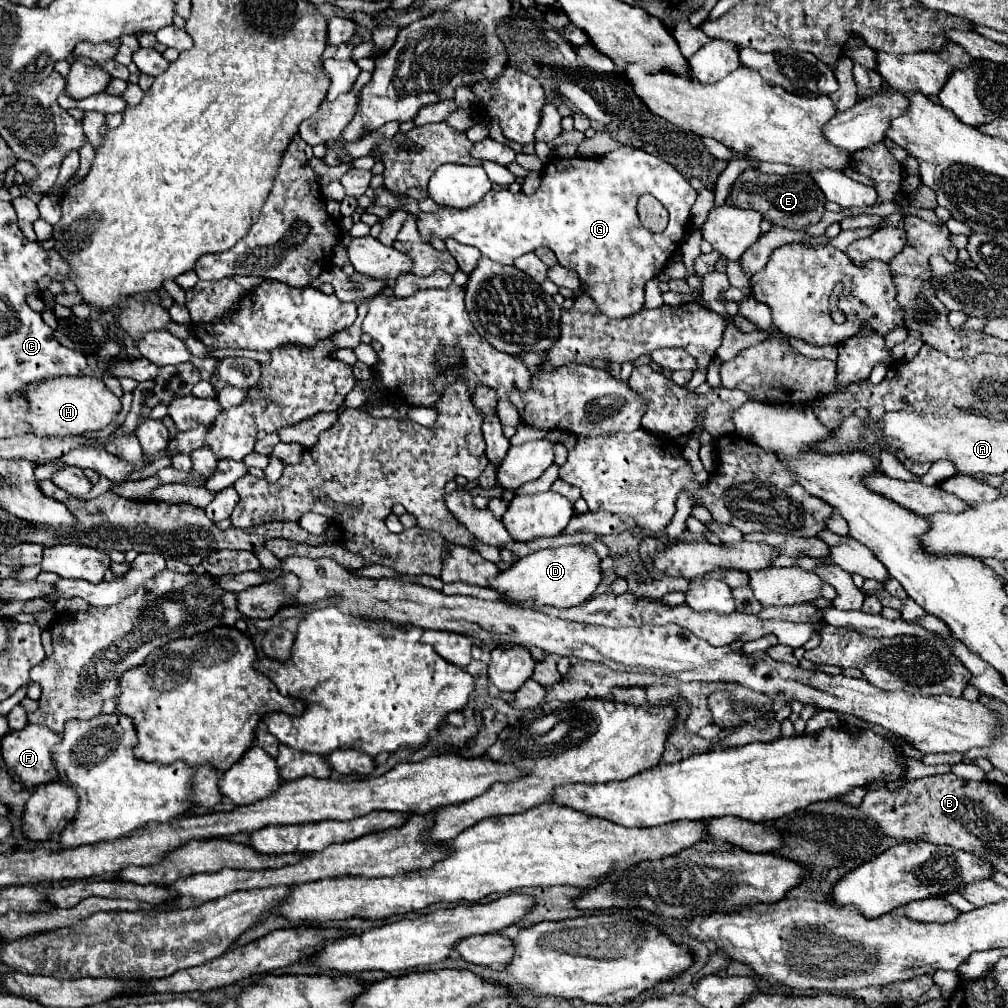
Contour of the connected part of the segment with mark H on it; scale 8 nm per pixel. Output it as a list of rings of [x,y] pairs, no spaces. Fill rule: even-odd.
[[[60,376],[56,380],[44,380],[34,388],[28,386],[26,396],[30,400],[28,420],[38,436],[96,432],[110,426],[120,414],[120,398],[96,376]]]

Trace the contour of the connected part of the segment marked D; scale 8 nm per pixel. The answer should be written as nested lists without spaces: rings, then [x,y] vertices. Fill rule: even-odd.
[[[570,544],[558,546],[548,550],[532,552],[530,556],[520,558],[508,570],[500,572],[490,586],[504,594],[506,600],[512,602],[526,602],[530,606],[556,606],[556,608],[570,608],[594,594],[598,584],[602,582],[602,566],[596,550],[590,544]]]

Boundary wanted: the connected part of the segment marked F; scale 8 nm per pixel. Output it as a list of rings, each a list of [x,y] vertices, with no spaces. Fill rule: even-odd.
[[[28,724],[20,732],[10,732],[2,738],[2,756],[8,764],[8,770],[26,786],[42,786],[58,780],[58,770],[52,760],[52,748],[60,742],[60,734],[50,732],[44,724]]]

